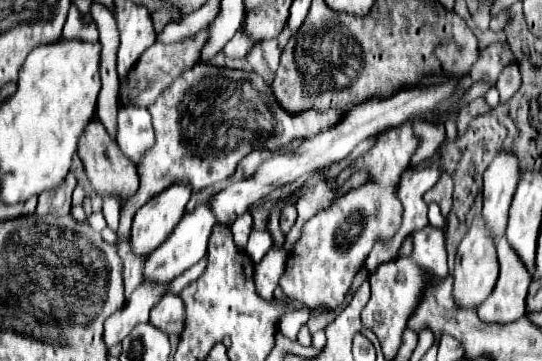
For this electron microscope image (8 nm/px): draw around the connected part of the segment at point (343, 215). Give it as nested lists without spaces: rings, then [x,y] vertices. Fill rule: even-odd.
[[[412,122],[390,128],[378,138],[376,146],[362,160],[358,160],[352,168],[344,170],[340,176],[328,182],[328,186],[336,190],[348,180],[348,176],[356,168],[366,168],[372,174],[372,182],[348,192],[346,196],[338,198],[328,210],[304,222],[302,234],[296,240],[292,252],[288,254],[286,270],[280,278],[280,288],[286,294],[286,298],[296,300],[310,310],[336,310],[344,302],[356,272],[362,268],[368,252],[374,246],[374,240],[388,240],[400,228],[402,204],[396,198],[396,184],[400,174],[408,168],[416,144],[418,140],[414,136]]]

